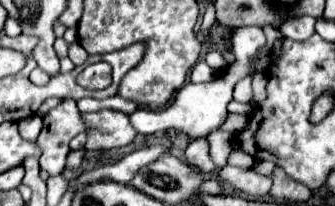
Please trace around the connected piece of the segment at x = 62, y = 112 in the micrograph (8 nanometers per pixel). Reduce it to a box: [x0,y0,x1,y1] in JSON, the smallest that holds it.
[37,98,85,176]

